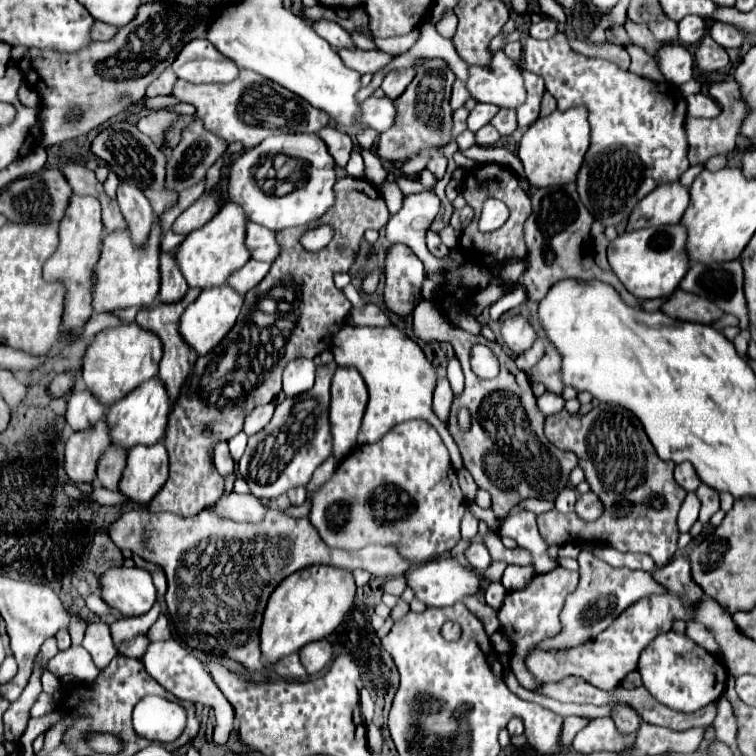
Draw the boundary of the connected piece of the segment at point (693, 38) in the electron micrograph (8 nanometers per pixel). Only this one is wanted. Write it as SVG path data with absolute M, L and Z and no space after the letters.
M688 15L678 23L678 39L686 45L696 45L706 33L706 21L698 15Z

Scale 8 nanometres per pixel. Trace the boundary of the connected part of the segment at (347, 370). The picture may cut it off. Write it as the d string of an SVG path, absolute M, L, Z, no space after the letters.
M338 367L332 377L330 425L334 447L332 455L340 461L356 447L356 435L368 403L368 389L360 373L352 367Z

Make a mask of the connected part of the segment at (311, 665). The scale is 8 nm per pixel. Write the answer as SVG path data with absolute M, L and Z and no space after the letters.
M314 641L312 645L304 645L304 649L300 649L300 661L306 669L308 675L316 675L322 673L326 669L326 665L332 659L332 647L330 643L324 641Z

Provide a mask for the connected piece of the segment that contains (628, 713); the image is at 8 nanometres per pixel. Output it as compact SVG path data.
M612 705L612 719L622 733L632 733L638 729L638 713L628 709L628 705Z

